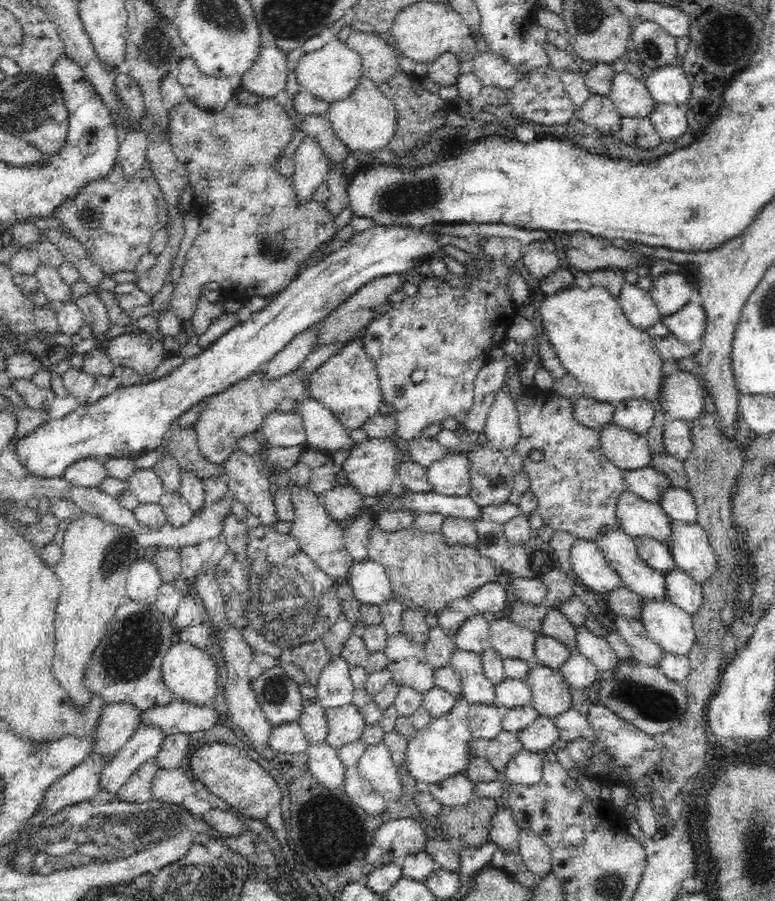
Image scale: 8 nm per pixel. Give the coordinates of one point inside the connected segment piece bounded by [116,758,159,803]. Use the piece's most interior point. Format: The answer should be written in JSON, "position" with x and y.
{"position":[137,789]}

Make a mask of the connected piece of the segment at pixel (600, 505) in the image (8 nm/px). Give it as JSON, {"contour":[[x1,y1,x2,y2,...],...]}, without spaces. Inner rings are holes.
{"contour":[[531,386,525,388,523,394,517,399,514,399,514,402,516,402,517,411,519,414,520,438,516,443,516,446,513,448,513,451,520,454,523,458,522,471,529,476,529,489,538,497,537,511,545,521,545,524,550,524,554,531,563,531,572,534,576,539,590,541,595,541,596,536,600,536,600,534,602,534,602,530,606,530,606,527,618,527,619,530,622,530,620,524,618,524,615,510,619,494,622,494,622,491,626,491,626,485,623,481,623,470,618,468,615,464,612,464,609,460,606,460,606,457,600,448,599,430,596,428,584,426,573,417,573,396,558,397,552,392,545,392,540,390,538,387],[532,448,539,448,542,450,542,452,544,452,544,457,541,461,533,462,529,459,528,452,530,452]]}

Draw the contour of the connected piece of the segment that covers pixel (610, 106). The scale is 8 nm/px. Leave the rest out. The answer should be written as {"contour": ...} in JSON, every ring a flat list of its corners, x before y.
{"contour":[[590,95,580,108,575,109,575,117,595,126,602,135,616,135,623,116,609,95]]}

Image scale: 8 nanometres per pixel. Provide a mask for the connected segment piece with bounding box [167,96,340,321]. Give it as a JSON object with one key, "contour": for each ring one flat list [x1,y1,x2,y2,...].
{"contour":[[188,97,182,98,168,111,169,141,176,158,184,164,189,174,190,186,196,192,194,204,200,210,200,230,186,256,182,276,175,286,171,308,184,321,192,319,198,300,205,293,205,286,217,282,222,289,236,290,236,296,246,303,252,296,268,297,283,292,298,276,301,266,309,262,315,265,311,255,321,245,331,242,340,231,336,229,336,216,330,216,325,203,297,202,290,178,278,172,278,162,283,150,292,140,296,129,295,121,290,119,282,104,274,97,260,97,260,102,250,106,238,103,234,97,218,111,209,111,195,105]]}

